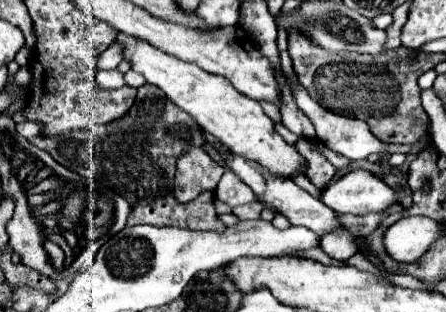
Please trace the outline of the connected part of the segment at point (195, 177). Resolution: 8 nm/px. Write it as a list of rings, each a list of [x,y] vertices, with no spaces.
[[[194,147],[188,153],[184,153],[180,157],[180,165],[176,165],[176,181],[174,181],[174,195],[180,203],[192,201],[196,199],[202,191],[214,191],[214,187],[218,185],[220,177],[222,177],[224,169],[202,149],[202,147]]]

